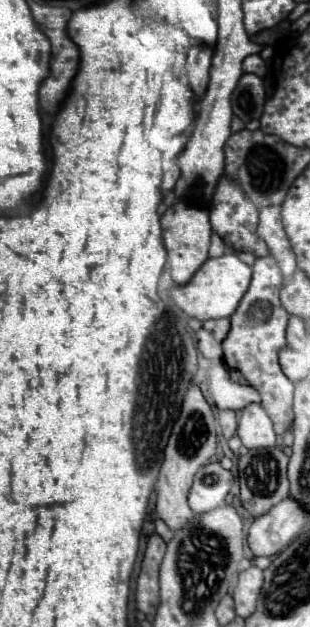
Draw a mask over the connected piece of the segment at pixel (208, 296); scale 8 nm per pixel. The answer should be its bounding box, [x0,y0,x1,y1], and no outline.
[169,253,251,321]

